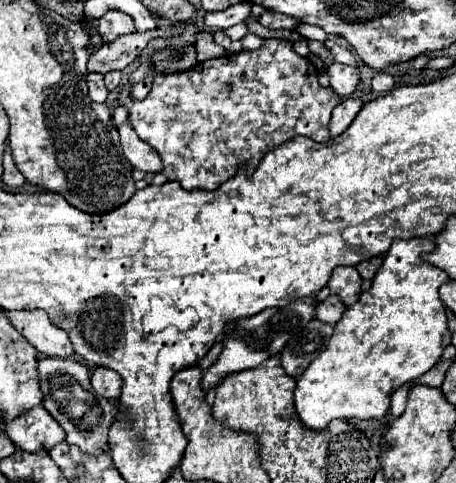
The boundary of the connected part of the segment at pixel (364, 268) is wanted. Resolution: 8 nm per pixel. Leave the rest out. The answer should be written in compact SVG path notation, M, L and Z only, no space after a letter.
M374 256L374 258L370 258L370 260L364 260L364 262L360 262L360 264L356 266L356 270L360 272L360 276L362 276L362 278L368 278L368 280L372 280L380 264L382 264L382 256Z

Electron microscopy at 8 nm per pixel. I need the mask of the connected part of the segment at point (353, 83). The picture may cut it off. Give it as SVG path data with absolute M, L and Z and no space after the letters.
M334 62L332 66L328 66L326 74L330 76L330 86L342 98L350 96L356 90L358 82L360 82L360 74L358 74L356 68L344 66L344 64L338 64L338 62Z

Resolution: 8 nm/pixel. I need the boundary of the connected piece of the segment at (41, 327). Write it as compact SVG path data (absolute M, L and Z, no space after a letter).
M22 310L6 314L14 328L26 340L30 340L40 354L50 358L70 358L74 354L68 334L62 328L54 326L44 310Z

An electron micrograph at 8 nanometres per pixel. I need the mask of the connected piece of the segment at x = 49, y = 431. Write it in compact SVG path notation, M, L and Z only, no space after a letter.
M32 408L32 412L24 412L20 420L12 420L6 434L26 452L50 450L66 438L60 424L44 408Z

